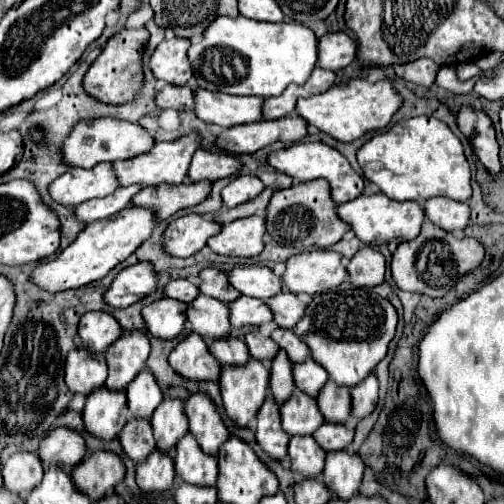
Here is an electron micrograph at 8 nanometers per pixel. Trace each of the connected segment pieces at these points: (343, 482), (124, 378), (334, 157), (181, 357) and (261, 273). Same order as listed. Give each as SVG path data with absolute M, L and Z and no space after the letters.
M344 449L344 451L328 453L322 481L330 491L334 491L334 495L348 501L358 493L364 471L366 465L362 457L358 457L358 453L348 453Z
M126 331L116 343L106 351L108 361L108 389L126 389L132 377L146 367L150 353L148 335L142 331Z
M296 143L288 149L280 149L280 151L272 151L268 155L268 163L280 171L286 173L298 181L312 181L318 177L328 179L330 189L332 189L332 199L334 203L346 203L352 201L354 197L358 197L364 189L364 179L352 169L352 165L348 163L348 159L342 153L336 153L336 149L324 145L324 143Z
M198 333L186 335L174 347L168 361L176 373L198 381L216 381L222 369L222 365L216 359L212 359L206 341Z
M264 265L236 267L230 271L230 285L234 285L242 295L256 299L270 299L282 291L282 279L274 275L272 269Z

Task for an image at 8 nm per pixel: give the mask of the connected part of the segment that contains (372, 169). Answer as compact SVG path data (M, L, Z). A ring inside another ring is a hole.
M434 117L402 119L388 131L374 135L360 147L358 163L366 179L396 201L416 201L422 205L436 195L454 201L468 201L472 195L470 163L464 157L462 143L446 123Z

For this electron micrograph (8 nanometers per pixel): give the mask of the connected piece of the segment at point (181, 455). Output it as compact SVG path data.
M186 433L178 441L178 453L174 457L176 473L186 481L194 485L216 485L216 457L204 453L200 445L196 445L196 437L192 433Z

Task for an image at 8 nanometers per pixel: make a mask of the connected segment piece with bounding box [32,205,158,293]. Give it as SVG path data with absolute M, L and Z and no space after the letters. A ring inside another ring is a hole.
M138 205L126 207L120 213L108 217L104 221L96 221L92 225L86 225L80 231L78 239L70 247L66 247L56 259L42 263L34 269L32 281L38 287L52 291L52 293L64 291L64 289L76 289L86 283L98 281L110 269L120 265L122 261L126 261L126 257L130 257L146 239L150 239L156 225L158 225L156 213L152 213L152 209L144 209Z

